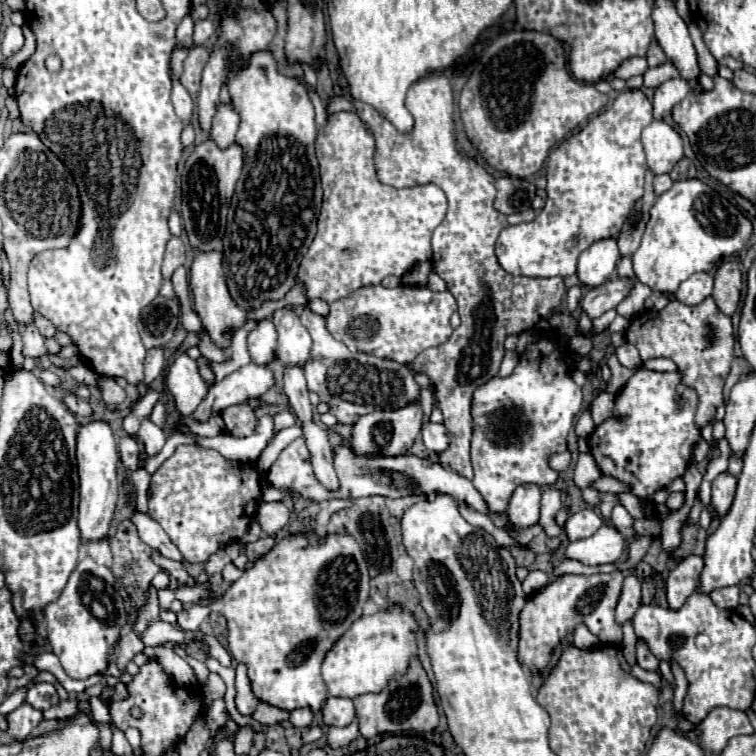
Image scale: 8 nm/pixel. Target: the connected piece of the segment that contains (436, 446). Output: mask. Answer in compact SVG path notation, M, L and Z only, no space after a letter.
M429 422L429 424L423 428L423 442L425 442L427 450L441 454L441 452L449 446L447 428L445 428L443 424L433 424L433 422Z

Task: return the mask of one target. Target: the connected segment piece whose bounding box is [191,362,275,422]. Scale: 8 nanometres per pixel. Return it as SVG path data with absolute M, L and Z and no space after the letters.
M251 362L213 384L191 416L197 422L207 422L233 404L241 404L247 398L259 398L271 386L275 386L275 380L269 366L255 366Z

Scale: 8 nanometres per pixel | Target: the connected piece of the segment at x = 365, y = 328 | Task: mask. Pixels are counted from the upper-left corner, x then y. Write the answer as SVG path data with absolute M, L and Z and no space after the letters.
M377 284L363 286L349 296L335 300L325 320L333 338L341 340L349 350L411 364L417 354L443 344L451 336L453 328L449 318L455 310L457 306L451 292L433 292L425 286L385 288Z

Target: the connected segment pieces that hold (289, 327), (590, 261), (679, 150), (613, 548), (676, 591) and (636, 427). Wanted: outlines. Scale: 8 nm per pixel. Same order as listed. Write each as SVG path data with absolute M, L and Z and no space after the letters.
M291 308L275 310L273 324L279 332L279 360L283 366L303 366L311 358L313 340Z
M605 238L603 242L595 242L579 256L577 264L579 282L589 288L601 286L615 272L619 258L621 254L617 250L615 238Z
M653 120L643 130L643 146L647 152L649 170L655 174L669 172L675 162L683 158L683 138L681 134L663 120Z
M605 524L593 536L571 542L565 556L575 558L587 566L609 564L621 558L621 554L627 550L627 544L629 538L625 538L615 526Z
M687 556L667 580L667 602L671 608L683 606L683 602L697 590L699 576L703 570L703 556Z
M641 368L617 394L613 416L605 420L601 426L595 428L595 432L589 436L589 448L593 458L597 460L601 472L605 476L613 476L621 482L627 482L631 486L631 494L651 504L651 496L669 486L677 476L683 476L687 466L691 464L691 450L699 438L699 430L695 426L693 414L695 414L695 402L697 394L695 390L683 390L677 392L679 384L679 372L651 372Z

